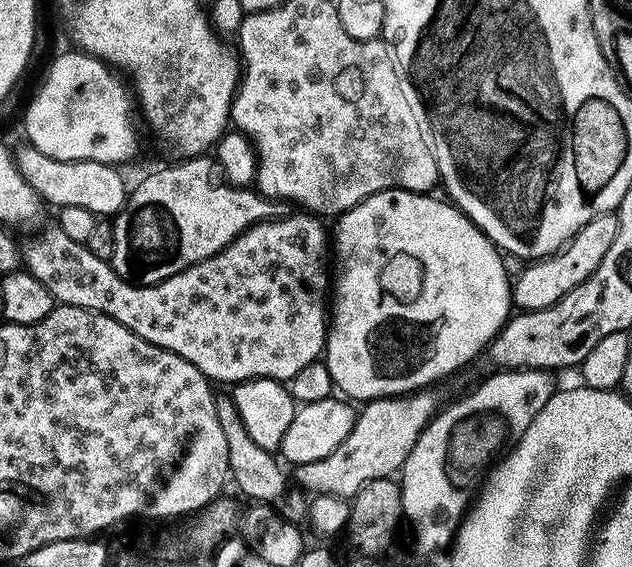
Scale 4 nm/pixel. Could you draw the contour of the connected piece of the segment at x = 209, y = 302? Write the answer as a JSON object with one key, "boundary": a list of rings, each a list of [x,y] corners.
{"boundary":[[[309,213],[297,214],[301,215],[293,215],[290,219],[274,217],[268,223],[257,223],[250,231],[243,232],[231,246],[223,249],[215,257],[211,257],[167,281],[156,283],[154,287],[138,287],[136,283],[128,283],[127,280],[121,279],[112,266],[109,263],[99,261],[99,257],[95,257],[95,253],[91,253],[86,244],[71,241],[71,237],[67,237],[67,233],[63,233],[60,225],[47,228],[38,239],[31,240],[27,245],[24,244],[23,263],[28,274],[34,275],[53,294],[53,298],[58,304],[87,309],[119,321],[119,325],[131,329],[131,333],[143,337],[143,341],[147,341],[164,351],[175,353],[179,357],[183,357],[183,361],[191,361],[191,365],[195,365],[195,369],[202,371],[214,384],[240,385],[251,383],[255,379],[274,379],[275,382],[285,385],[288,384],[290,379],[299,377],[299,373],[303,373],[303,369],[307,369],[307,365],[318,362],[326,354],[330,329],[330,324],[327,322],[327,308],[331,303],[331,283],[329,287],[331,239],[330,236],[329,239],[325,236],[325,227],[321,224],[324,222],[320,218]]]}

